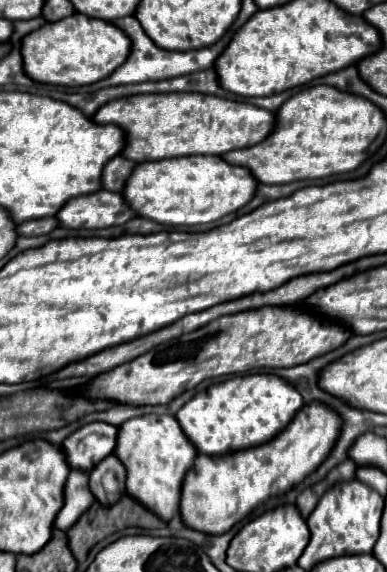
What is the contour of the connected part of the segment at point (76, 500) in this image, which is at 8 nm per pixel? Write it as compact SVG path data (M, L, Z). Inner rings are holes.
M68 474L66 486L64 486L64 506L56 514L54 526L58 530L68 530L94 502L90 498L90 488L86 486L88 474Z

